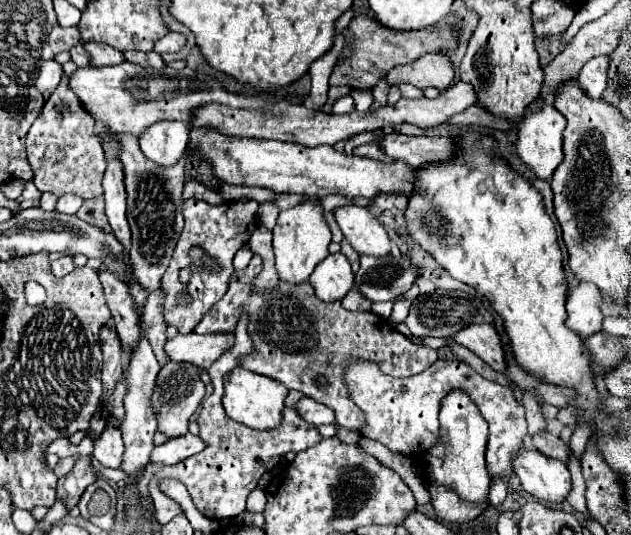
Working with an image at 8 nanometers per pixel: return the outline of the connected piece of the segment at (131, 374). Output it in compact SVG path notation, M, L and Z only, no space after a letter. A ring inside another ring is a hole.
M142 336L140 346L136 348L136 354L132 354L132 362L124 370L128 392L124 396L126 416L124 416L124 424L120 426L124 446L126 446L126 452L124 452L124 458L122 458L122 470L130 476L130 480L134 480L136 470L140 470L140 468L144 468L148 464L150 452L154 448L152 436L154 436L154 432L158 428L158 416L156 416L156 410L152 408L150 398L152 398L152 392L156 390L158 372L160 372L160 364L156 362L156 356L152 354L152 348L148 346L148 340Z

